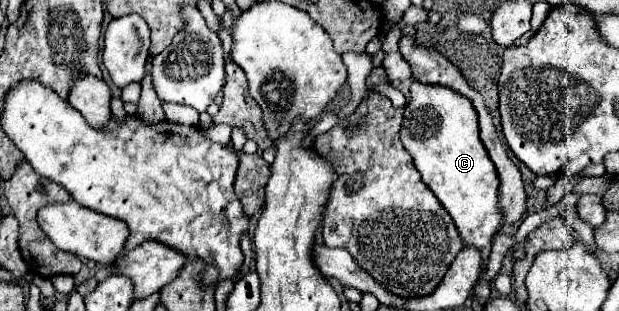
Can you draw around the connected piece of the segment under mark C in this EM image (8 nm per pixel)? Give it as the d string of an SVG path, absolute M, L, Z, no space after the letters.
M414 80L411 101L405 107L401 143L413 157L423 183L453 217L461 239L483 253L485 269L491 239L501 229L501 211L497 205L499 178L491 159L487 159L483 141L479 139L477 111L473 103L449 87L423 85Z

